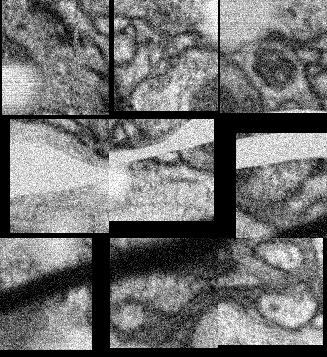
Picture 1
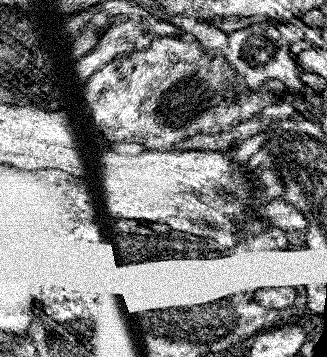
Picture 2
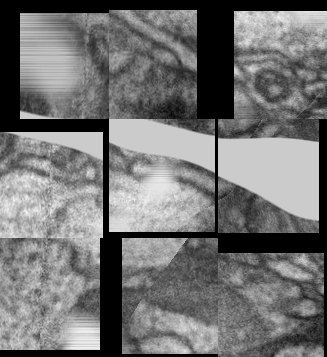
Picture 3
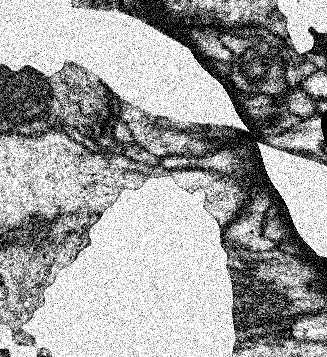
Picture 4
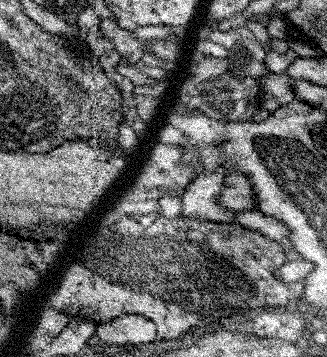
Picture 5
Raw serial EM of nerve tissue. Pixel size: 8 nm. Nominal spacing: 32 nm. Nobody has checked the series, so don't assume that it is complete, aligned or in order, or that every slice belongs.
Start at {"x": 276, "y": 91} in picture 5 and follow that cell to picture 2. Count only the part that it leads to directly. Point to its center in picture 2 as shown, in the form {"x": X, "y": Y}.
{"x": 313, "y": 83}

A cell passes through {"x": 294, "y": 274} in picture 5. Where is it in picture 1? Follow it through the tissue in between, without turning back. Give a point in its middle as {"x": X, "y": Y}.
{"x": 284, "y": 254}

